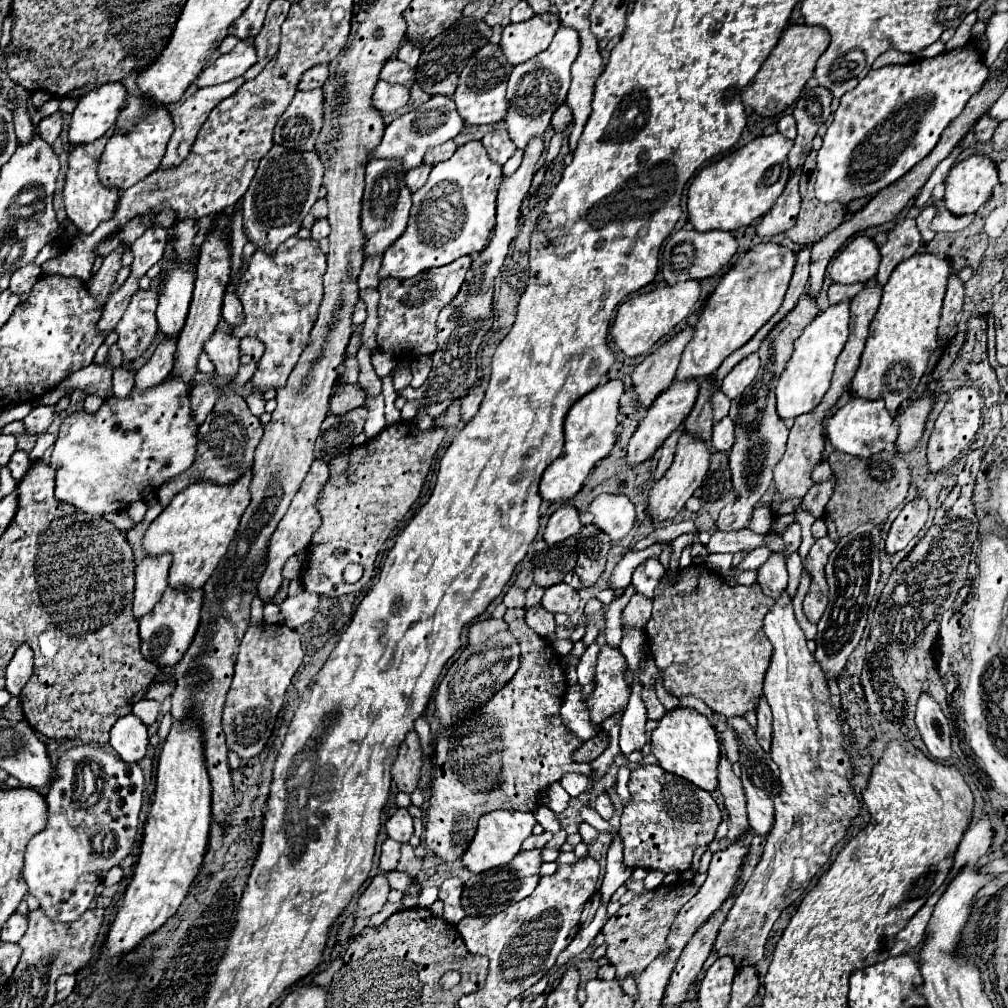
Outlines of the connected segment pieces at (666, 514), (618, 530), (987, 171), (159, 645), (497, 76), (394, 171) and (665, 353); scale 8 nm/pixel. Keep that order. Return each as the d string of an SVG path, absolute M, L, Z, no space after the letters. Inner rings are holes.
M682 432L682 436L678 438L678 446L676 446L676 456L672 466L668 468L668 472L662 476L662 480L658 480L652 490L650 490L650 516L652 518L674 518L686 504L686 500L692 496L692 492L702 484L706 472L708 472L708 446L704 444L704 440L698 440L694 436L690 436L690 432Z
M600 494L590 506L592 524L602 528L614 542L626 538L636 526L636 506L628 496Z
M968 156L958 162L946 178L944 206L956 216L974 214L990 196L998 184L998 170L988 156Z
M166 588L160 602L152 612L142 616L140 620L140 640L142 640L142 656L162 668L174 666L190 646L194 632L198 628L202 608L202 590L172 590Z
M486 44L476 52L476 56L466 64L460 74L460 84L452 96L458 114L466 124L496 124L506 116L506 84L512 72L512 64L506 62L496 44ZM490 72L490 74L482 74Z
M372 160L366 166L366 190L362 200L362 232L366 236L362 250L364 258L382 256L404 234L410 206L412 200L410 190L404 184L402 164L394 164L394 160Z
M688 324L680 332L676 332L668 342L658 346L652 354L648 354L632 372L632 382L638 392L640 408L646 410L658 392L668 388L672 384L676 368L680 364L680 354L686 348L686 344L694 336L694 326Z

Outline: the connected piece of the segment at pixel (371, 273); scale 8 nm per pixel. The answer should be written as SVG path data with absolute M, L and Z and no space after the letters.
M370 258L364 262L362 272L358 276L358 288L366 290L366 288L376 288L380 278L378 278L378 270L380 270L380 262L382 258Z

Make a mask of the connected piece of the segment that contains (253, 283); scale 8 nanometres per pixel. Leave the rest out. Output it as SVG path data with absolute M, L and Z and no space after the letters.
M298 236L282 242L274 254L266 254L258 248L250 256L248 266L236 284L236 294L244 308L244 322L230 330L236 338L250 336L264 344L264 354L250 378L254 390L278 390L286 384L294 364L310 342L310 330L322 302L324 272L326 256L318 248L318 242L302 240Z

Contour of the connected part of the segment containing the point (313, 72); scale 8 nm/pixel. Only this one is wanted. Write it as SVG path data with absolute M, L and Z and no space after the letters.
M328 64L314 66L314 68L310 68L310 70L302 76L302 80L300 80L300 84L298 84L298 90L312 90L312 88L320 88L320 86L324 84L326 76L328 76Z

